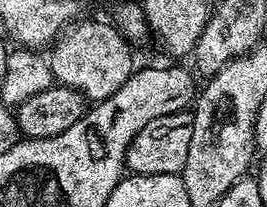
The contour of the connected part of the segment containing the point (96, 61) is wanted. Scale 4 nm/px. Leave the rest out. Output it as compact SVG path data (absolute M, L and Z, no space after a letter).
M84 20L66 32L51 45L53 77L61 85L80 92L88 102L110 98L110 94L114 94L114 90L118 90L118 86L122 86L122 82L126 82L126 78L133 74L133 45L125 40L119 28L112 22L99 24L96 20Z

